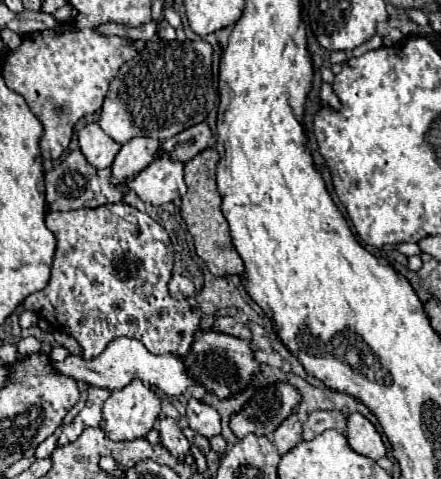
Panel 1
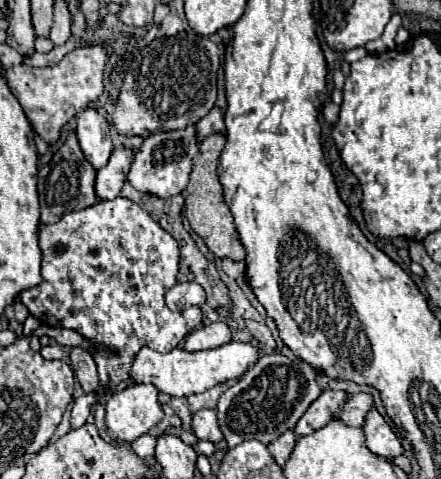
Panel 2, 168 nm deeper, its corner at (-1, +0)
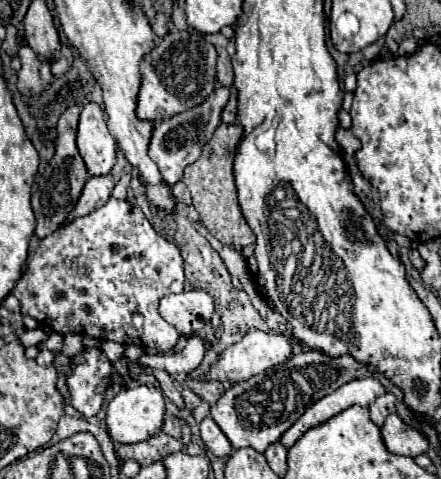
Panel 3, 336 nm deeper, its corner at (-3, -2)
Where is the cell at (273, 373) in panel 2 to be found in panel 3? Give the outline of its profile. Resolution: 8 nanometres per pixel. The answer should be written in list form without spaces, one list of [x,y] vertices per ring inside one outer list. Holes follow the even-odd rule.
[[[319,350],[299,352],[291,356],[291,360],[283,366],[265,370],[229,388],[211,406],[211,418],[229,438],[233,450],[249,446],[257,452],[263,452],[269,444],[275,444],[279,440],[279,434],[283,434],[283,430],[287,430],[303,414],[303,410],[307,410],[307,406],[335,392],[339,386],[351,382],[363,368],[367,366],[363,362],[357,362],[351,354],[331,358],[321,354]]]

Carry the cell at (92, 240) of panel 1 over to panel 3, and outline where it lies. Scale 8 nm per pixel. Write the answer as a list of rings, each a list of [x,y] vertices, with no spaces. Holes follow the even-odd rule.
[[[109,198],[99,210],[77,218],[73,224],[59,228],[51,236],[39,240],[37,248],[29,254],[25,270],[17,280],[13,294],[21,302],[21,314],[31,316],[41,324],[51,326],[57,334],[77,332],[99,340],[115,340],[169,352],[179,332],[165,322],[157,312],[159,300],[173,292],[183,292],[183,258],[179,248],[159,236],[139,206]]]

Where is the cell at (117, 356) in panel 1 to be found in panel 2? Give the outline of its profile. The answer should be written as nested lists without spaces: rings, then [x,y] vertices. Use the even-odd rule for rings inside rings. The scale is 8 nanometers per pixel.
[[[229,342],[215,350],[203,350],[203,352],[187,352],[181,348],[173,348],[167,354],[155,352],[147,346],[143,346],[131,366],[129,380],[133,382],[151,382],[159,392],[165,392],[173,398],[183,398],[189,394],[201,394],[225,380],[239,378],[247,368],[251,368],[259,358],[259,350],[253,344],[245,342]]]

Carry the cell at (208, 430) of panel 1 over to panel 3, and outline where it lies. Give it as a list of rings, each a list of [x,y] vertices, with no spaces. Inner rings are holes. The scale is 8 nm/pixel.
[[[207,416],[203,422],[201,422],[201,438],[205,442],[205,446],[217,456],[217,458],[225,458],[233,452],[231,448],[231,442],[227,440],[227,436],[221,432],[221,428],[213,422],[211,416]]]

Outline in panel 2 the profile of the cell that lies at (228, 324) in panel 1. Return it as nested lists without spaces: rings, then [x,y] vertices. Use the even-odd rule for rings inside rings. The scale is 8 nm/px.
[[[213,322],[199,330],[193,330],[191,336],[185,338],[185,350],[213,350],[233,342],[233,332],[225,322]]]

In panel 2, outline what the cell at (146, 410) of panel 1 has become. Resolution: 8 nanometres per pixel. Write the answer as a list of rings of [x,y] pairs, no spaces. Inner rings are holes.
[[[133,384],[115,392],[109,396],[105,410],[107,434],[117,442],[137,440],[163,418],[163,408],[157,400],[157,388],[153,384]]]

